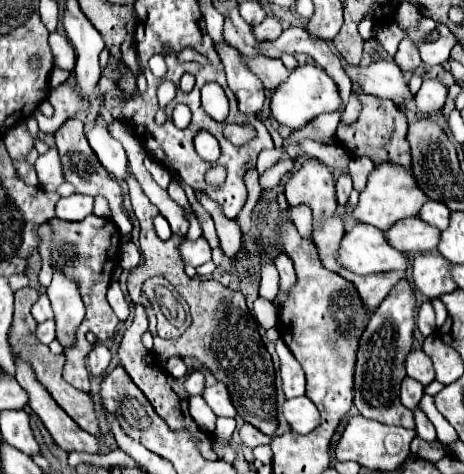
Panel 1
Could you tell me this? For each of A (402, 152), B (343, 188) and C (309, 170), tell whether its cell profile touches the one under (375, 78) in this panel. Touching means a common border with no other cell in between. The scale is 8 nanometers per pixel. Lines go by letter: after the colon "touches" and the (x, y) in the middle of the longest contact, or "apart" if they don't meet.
A: touches (380, 97)
B: apart
C: apart

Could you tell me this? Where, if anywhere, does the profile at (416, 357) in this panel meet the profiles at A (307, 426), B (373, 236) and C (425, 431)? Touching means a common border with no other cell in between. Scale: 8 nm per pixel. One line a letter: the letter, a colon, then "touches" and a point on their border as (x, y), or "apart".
A: apart
B: apart
C: apart

